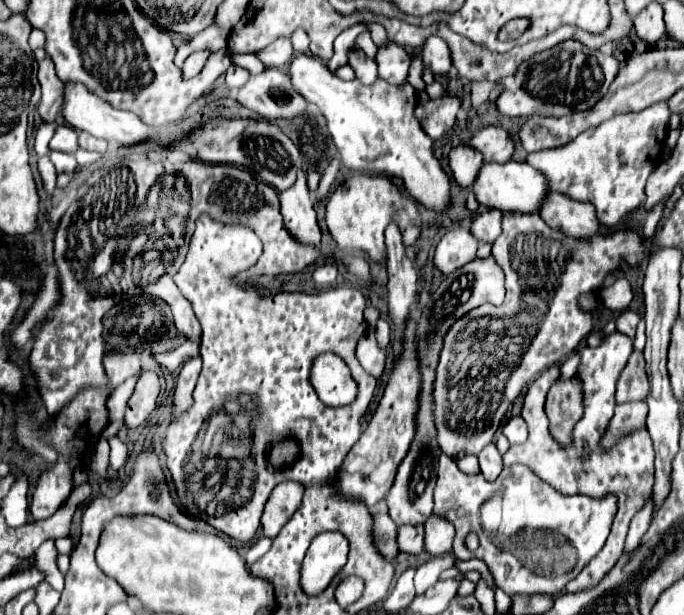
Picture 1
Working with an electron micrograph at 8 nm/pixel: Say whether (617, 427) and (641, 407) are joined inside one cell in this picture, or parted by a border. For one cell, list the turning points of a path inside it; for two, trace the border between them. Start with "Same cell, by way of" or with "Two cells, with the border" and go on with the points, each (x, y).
Same cell, by way of (623, 427)

